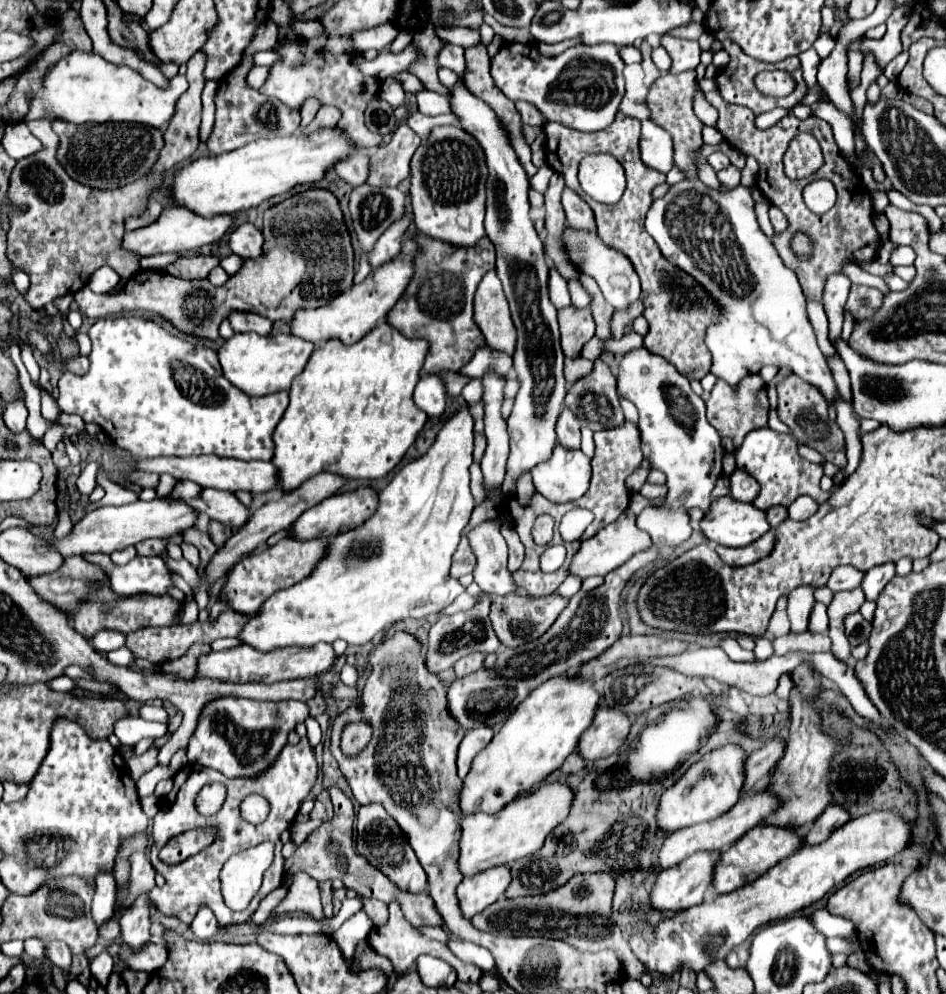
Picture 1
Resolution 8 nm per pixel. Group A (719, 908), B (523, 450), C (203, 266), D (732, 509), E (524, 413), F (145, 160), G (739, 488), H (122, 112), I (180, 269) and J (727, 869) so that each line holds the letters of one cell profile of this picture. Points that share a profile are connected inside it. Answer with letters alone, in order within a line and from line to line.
A
B E
C I
D
F
G
H
J

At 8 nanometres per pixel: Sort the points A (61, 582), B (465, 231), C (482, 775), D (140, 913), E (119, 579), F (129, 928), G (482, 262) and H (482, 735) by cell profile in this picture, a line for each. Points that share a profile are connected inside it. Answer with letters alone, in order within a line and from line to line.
A
B
C
D F
E
G
H

